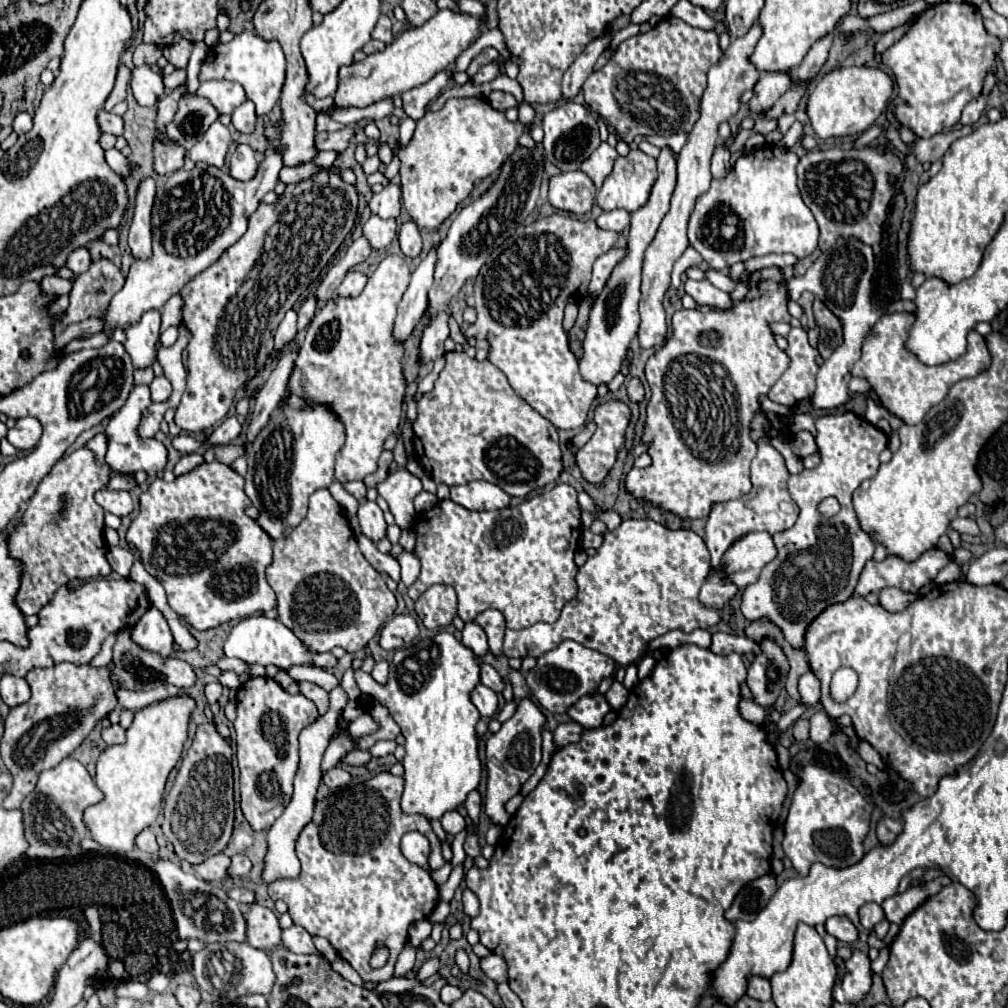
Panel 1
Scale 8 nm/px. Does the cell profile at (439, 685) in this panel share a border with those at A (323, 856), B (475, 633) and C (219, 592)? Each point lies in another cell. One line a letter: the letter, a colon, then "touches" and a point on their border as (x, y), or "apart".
A: touches (402, 808)
B: touches (470, 649)
C: apart

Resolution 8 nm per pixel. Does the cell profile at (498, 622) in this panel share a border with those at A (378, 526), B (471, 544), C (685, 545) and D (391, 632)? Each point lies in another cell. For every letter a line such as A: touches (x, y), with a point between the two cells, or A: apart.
A: apart
B: touches (494, 609)
C: touches (503, 641)
D: apart

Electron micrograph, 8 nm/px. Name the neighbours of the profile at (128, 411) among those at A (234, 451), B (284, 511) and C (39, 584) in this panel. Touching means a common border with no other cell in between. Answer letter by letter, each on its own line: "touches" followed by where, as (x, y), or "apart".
A: apart
B: apart
C: touches (106, 452)

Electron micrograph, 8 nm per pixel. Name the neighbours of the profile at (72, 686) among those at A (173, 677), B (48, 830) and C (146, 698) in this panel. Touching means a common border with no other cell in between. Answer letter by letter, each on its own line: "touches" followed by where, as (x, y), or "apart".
A: touches (111, 676)
B: touches (38, 778)
C: touches (117, 697)

